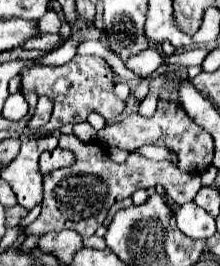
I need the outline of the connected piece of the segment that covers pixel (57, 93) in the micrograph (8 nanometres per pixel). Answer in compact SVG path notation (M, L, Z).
M91 55L74 57L62 67L48 67L48 65L32 65L22 71L22 95L30 105L30 115L36 107L40 95L46 95L54 101L54 111L48 121L48 133L59 130L64 123L80 123L86 121L90 111L100 113L106 121L114 121L122 109L124 101L116 99L114 95L114 75L112 69L106 67L102 58Z

